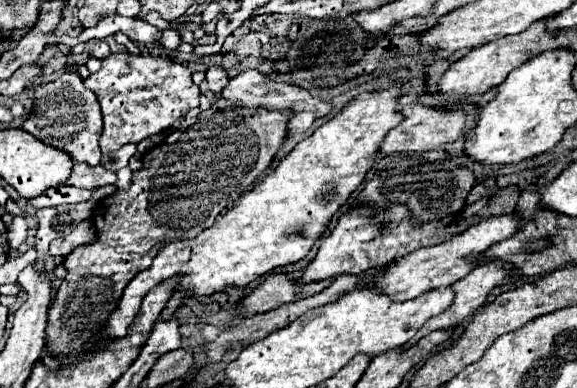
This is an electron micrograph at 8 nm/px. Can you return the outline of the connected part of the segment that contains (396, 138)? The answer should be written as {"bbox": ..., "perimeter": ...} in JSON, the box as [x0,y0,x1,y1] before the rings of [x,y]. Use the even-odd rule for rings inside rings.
{"bbox":[380,105,466,153],"perimeter":[[[398,105],[398,111],[404,115],[404,121],[396,125],[380,145],[380,153],[410,153],[410,151],[430,151],[436,147],[444,147],[446,143],[454,143],[462,135],[462,127],[466,121],[464,111],[440,111],[424,105]]]}

